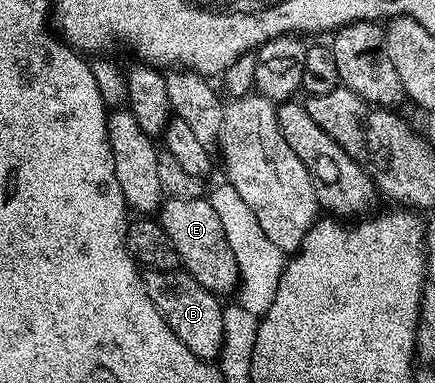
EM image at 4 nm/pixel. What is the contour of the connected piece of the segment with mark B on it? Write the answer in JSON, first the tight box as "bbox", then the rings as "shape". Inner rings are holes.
{"bbox":[142,270,223,360],"shape":[[[147,270],[142,275],[143,287],[153,300],[157,312],[167,321],[169,328],[193,352],[204,360],[215,360],[223,347],[223,306],[216,295],[211,294],[186,272],[173,270]]]}

